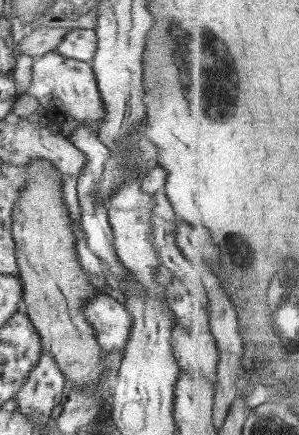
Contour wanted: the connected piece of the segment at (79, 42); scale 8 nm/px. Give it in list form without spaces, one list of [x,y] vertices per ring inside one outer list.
[[[73,28],[62,37],[57,51],[64,57],[92,63],[96,48],[95,29]]]

